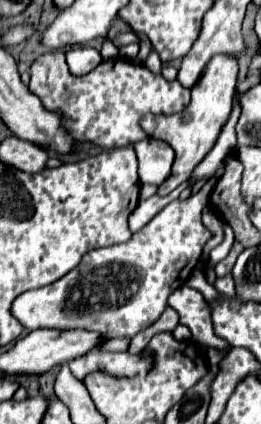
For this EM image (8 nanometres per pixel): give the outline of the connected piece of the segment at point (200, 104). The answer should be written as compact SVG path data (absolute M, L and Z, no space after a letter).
M214 55L214 59L208 61L204 67L198 83L192 87L192 101L188 107L174 115L146 115L142 119L142 129L152 139L166 141L174 153L174 165L170 177L158 187L158 195L168 195L172 189L176 189L180 183L188 181L194 167L208 155L208 151L216 145L218 135L228 121L234 105L234 93L236 93L236 77L238 77L238 63L234 55Z

